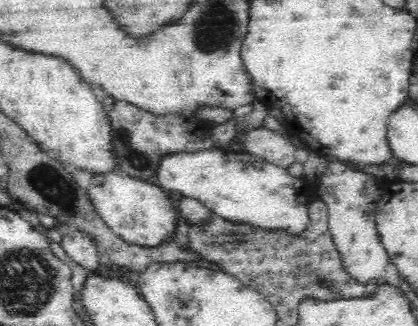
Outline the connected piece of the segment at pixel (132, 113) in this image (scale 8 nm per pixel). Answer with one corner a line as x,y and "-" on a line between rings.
109,96
102,104
111,119
113,148
120,161
119,171
141,179
141,181
155,183
161,161
173,153
229,150
228,143
225,147
216,147
216,141
212,137
213,124
203,125
198,119
193,119
186,113
150,113
148,110
140,109
128,101
118,100
113,96

